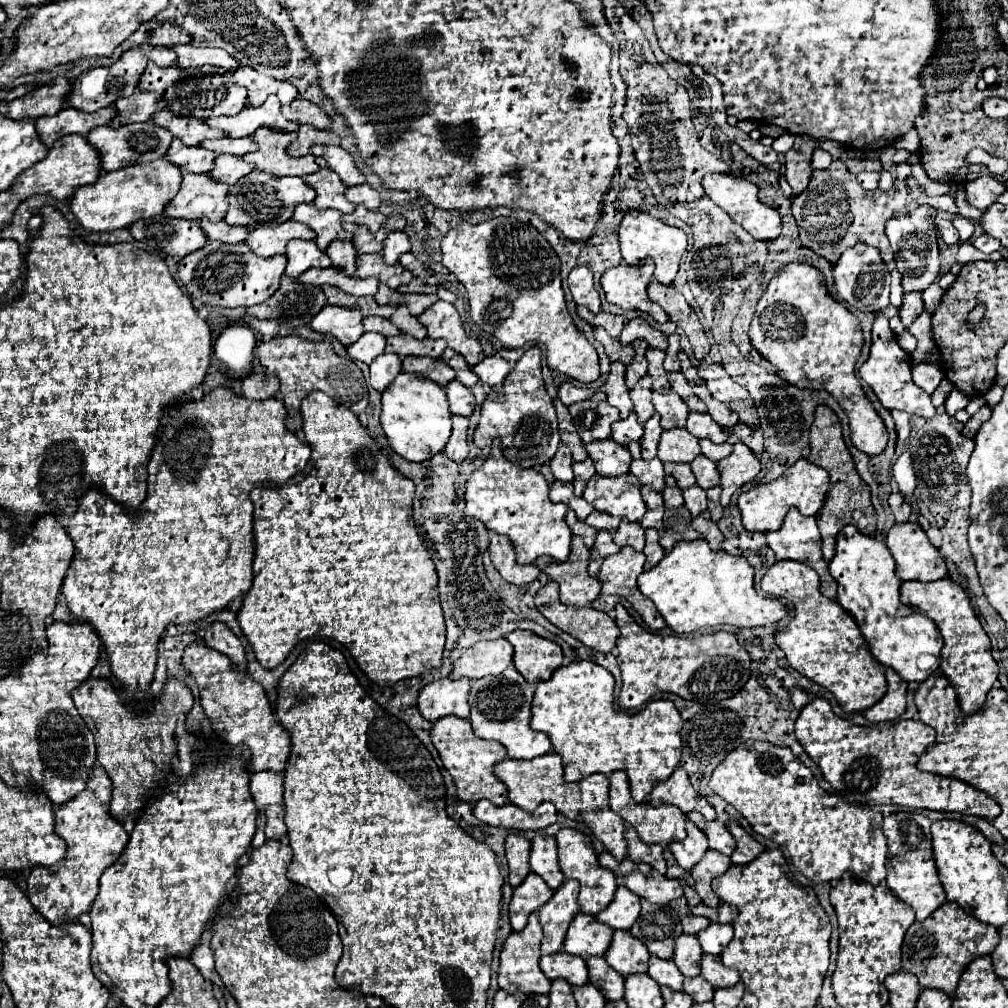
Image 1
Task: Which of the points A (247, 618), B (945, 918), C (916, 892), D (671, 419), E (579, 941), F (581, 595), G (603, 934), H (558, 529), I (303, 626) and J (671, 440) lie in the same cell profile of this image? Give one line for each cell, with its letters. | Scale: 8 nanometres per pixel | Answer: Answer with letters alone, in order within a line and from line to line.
A I
B
C
D
E G
F
H
J

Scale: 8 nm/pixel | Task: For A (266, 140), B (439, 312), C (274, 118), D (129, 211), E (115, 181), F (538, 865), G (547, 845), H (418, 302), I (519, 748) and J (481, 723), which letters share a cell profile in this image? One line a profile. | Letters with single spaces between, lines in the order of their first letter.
A
B
C
D E
F G
H
I J

